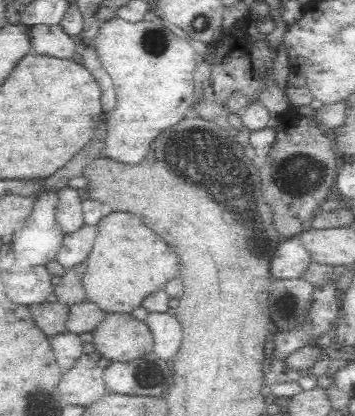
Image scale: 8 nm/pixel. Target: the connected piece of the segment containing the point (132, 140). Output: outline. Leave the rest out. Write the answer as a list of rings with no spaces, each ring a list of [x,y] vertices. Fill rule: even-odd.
[[[121,17],[100,23],[94,45],[101,64],[111,74],[117,90],[117,108],[107,132],[107,156],[125,164],[143,162],[149,144],[165,128],[184,120],[193,100],[196,50],[178,31],[159,20],[133,22]]]

